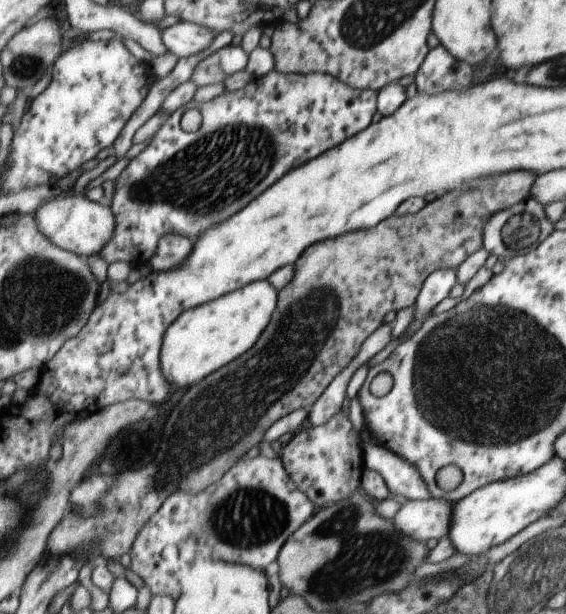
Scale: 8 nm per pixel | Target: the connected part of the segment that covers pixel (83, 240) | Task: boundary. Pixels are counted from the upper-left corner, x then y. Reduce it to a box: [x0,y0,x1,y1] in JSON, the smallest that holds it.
[37,194,119,257]

